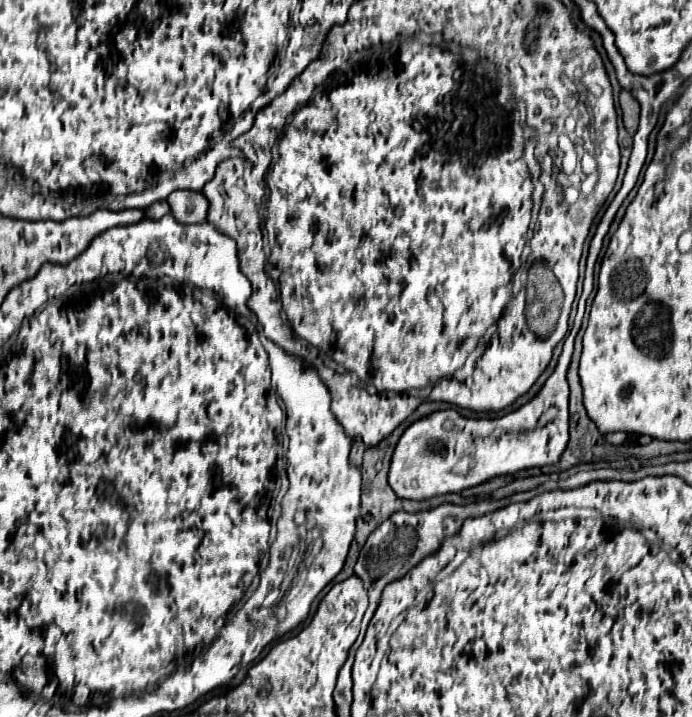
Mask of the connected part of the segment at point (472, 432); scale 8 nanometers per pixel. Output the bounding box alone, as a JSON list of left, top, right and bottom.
[388,331,576,501]

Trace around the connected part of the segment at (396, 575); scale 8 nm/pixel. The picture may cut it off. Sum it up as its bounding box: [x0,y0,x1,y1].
[356,483,554,619]

